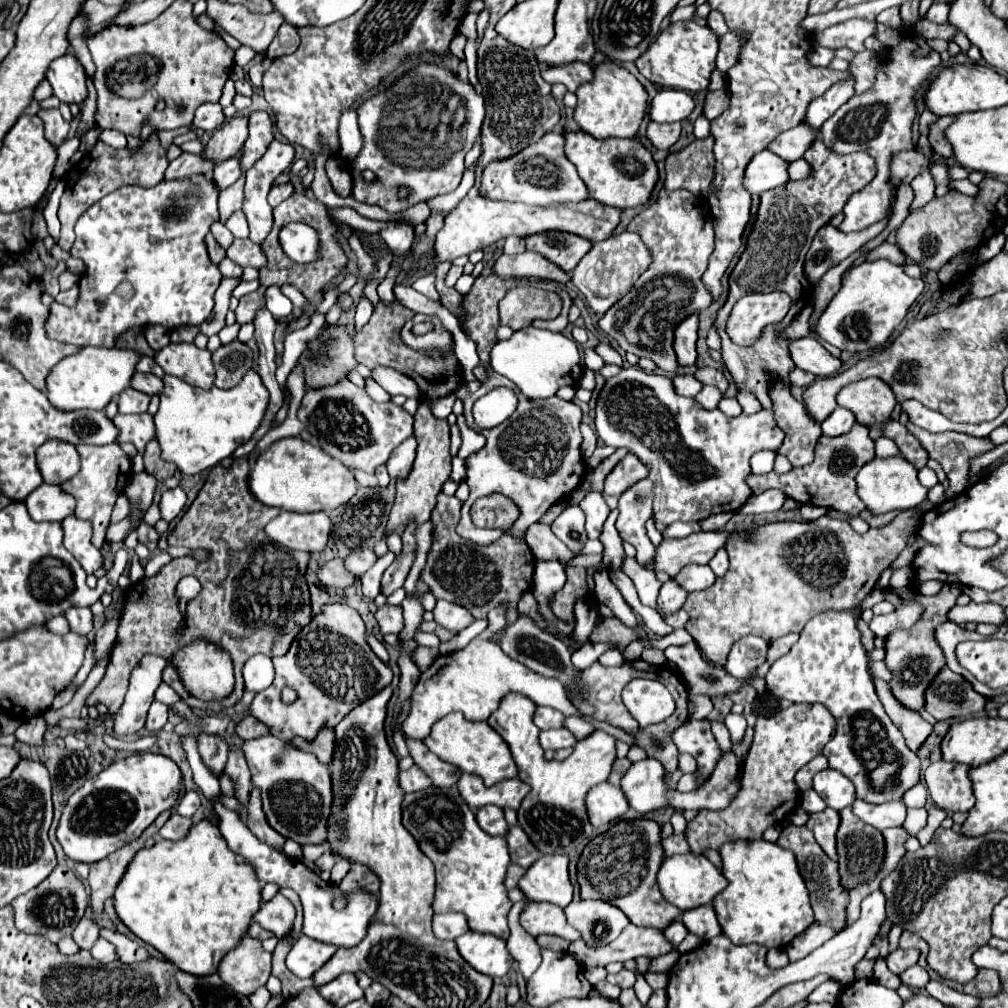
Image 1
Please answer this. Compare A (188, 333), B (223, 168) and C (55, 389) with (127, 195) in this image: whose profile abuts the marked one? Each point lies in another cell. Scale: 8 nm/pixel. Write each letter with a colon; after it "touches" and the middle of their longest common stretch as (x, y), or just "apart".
A: touches (184, 325)
B: touches (214, 184)
C: touches (97, 346)

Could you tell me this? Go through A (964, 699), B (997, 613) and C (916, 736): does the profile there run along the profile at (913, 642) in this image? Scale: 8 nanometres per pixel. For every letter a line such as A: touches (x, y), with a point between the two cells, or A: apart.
A: touches (929, 686)
B: touches (949, 610)
C: touches (898, 700)

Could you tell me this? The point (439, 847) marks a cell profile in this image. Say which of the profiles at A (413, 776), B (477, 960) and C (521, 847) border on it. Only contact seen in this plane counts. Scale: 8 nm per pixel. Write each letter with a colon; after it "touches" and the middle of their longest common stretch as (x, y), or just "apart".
A: touches (418, 790)
B: touches (488, 933)
C: touches (508, 849)

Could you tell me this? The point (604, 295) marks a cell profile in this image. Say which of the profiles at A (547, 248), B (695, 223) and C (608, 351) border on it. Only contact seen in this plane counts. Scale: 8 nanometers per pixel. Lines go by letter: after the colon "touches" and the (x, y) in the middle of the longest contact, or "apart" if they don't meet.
A: touches (581, 258)
B: touches (641, 275)
C: apart

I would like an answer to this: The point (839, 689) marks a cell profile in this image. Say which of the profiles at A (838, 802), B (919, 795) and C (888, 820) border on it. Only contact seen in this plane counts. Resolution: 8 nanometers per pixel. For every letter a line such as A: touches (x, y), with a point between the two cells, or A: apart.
A: touches (847, 778)
B: touches (909, 788)
C: touches (877, 803)

